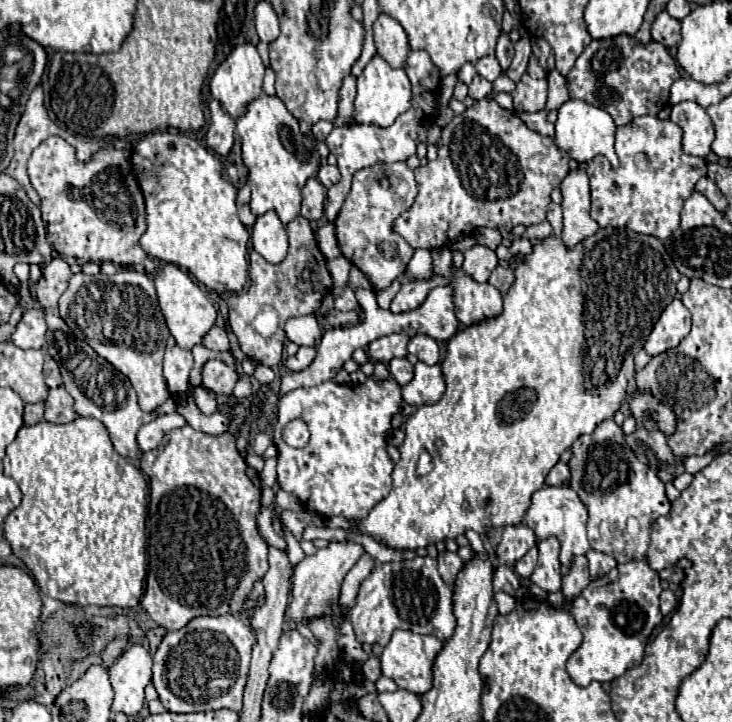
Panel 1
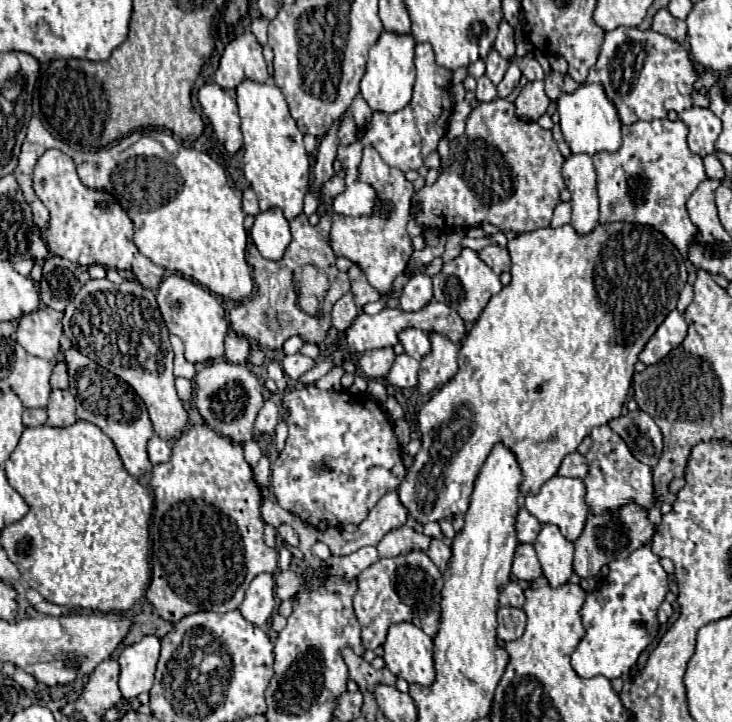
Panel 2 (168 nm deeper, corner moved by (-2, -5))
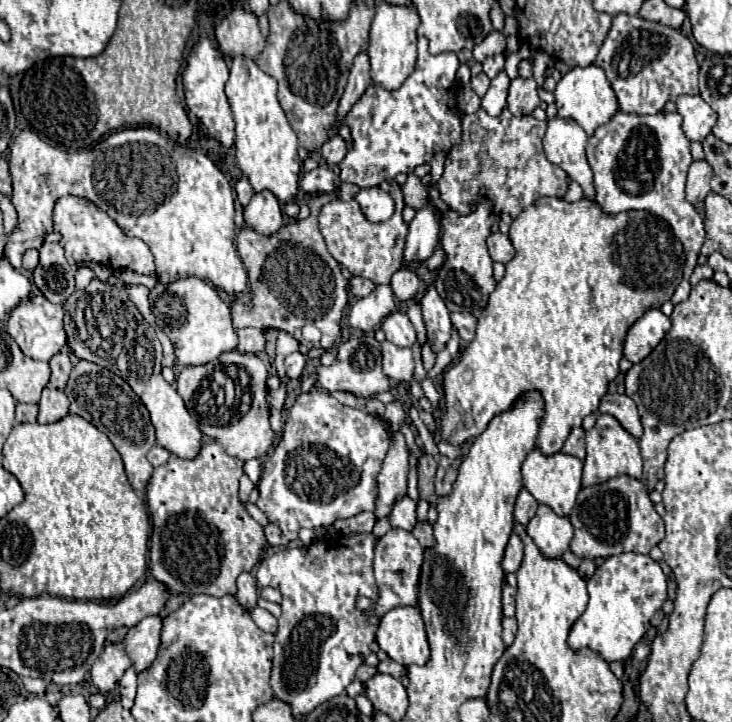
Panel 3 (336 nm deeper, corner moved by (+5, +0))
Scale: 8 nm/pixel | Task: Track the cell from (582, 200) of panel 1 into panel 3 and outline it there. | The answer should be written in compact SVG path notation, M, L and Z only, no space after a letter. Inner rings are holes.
M559 116L551 118L547 122L547 132L543 138L545 156L549 162L561 166L567 176L583 186L583 194L587 198L593 198L593 172L585 158L585 146L587 146L585 130L579 124L573 124L573 120L561 120Z

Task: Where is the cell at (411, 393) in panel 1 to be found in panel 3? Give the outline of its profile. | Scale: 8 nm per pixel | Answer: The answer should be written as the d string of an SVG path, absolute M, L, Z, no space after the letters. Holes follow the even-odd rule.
M433 284L427 286L421 296L421 310L423 310L427 336L431 338L433 350L439 352L441 348L445 348L445 344L449 340L451 318L449 318L449 310L447 310L445 302L441 300L441 296L433 288Z

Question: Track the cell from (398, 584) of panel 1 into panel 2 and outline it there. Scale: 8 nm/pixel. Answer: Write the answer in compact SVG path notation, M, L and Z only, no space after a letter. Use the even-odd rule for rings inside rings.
M412 549L398 557L380 559L362 571L356 583L358 589L352 597L352 605L362 627L364 649L374 651L376 647L384 645L388 629L398 623L412 623L418 629L424 629L424 633L430 637L436 635L440 623L440 589L444 577L424 551Z

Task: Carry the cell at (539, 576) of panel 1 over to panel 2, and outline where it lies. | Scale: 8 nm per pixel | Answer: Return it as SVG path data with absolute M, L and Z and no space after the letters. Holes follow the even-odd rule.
M544 525L534 549L548 585L552 585L552 589L564 585L572 575L574 545L560 533L556 525Z

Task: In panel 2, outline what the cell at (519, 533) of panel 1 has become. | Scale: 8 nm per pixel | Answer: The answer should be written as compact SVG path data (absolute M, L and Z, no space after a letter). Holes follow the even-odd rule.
M520 511L518 513L518 517L516 517L516 539L518 539L518 543L522 545L522 543L528 543L528 545L532 545L534 541L536 541L536 537L538 537L538 533L540 533L540 523L528 513L528 511Z

